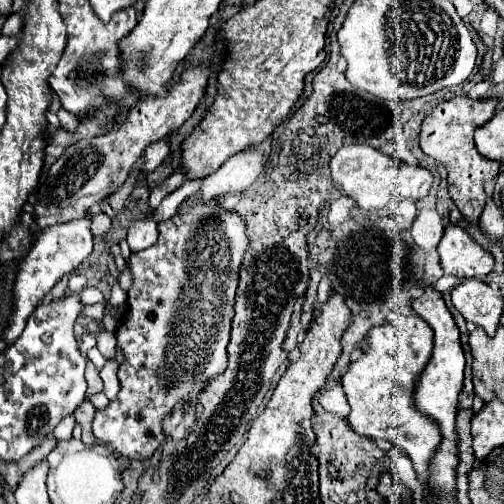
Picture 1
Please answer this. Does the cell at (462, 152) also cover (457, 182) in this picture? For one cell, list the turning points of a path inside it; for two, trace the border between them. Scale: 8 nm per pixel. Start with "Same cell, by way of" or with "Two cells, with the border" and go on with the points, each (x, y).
Same cell, by way of (464, 168)

